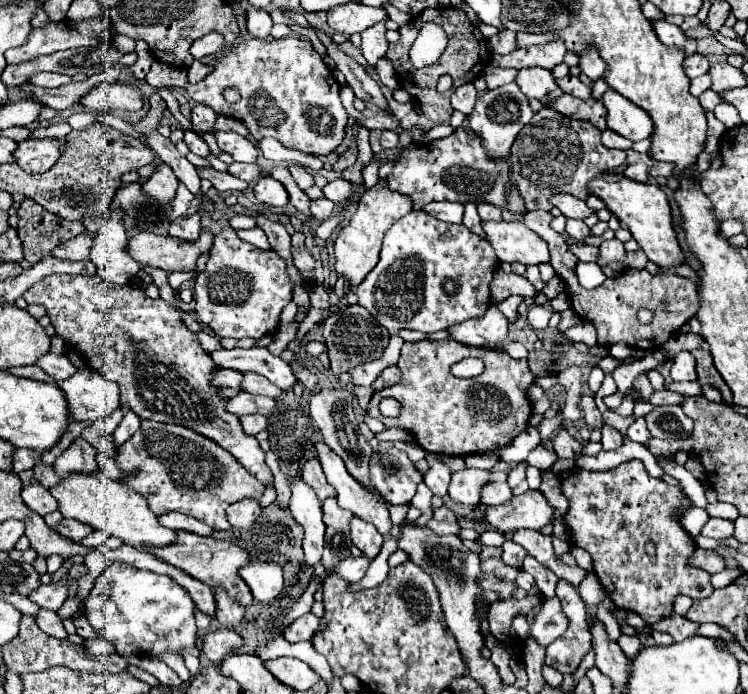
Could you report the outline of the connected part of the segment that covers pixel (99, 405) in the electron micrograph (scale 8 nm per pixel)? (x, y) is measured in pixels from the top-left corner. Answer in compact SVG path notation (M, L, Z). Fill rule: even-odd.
M90 368L78 370L74 378L58 382L58 386L66 394L70 416L78 422L96 422L120 406L118 384Z

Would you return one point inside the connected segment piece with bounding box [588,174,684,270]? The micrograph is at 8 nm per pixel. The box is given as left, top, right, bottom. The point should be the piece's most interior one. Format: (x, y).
(644, 209)

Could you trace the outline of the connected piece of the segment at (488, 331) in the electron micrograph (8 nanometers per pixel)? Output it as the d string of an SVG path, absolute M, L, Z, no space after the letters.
M492 304L482 318L474 320L470 318L450 328L450 336L466 346L484 346L484 344L498 346L508 340L508 334L510 334L510 322L498 310L496 304Z

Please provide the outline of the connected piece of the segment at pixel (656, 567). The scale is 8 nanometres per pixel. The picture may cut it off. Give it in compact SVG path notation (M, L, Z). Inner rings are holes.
M630 460L606 472L586 472L580 468L568 470L562 476L562 490L570 500L570 508L564 520L570 528L572 544L584 548L592 556L594 572L604 586L606 596L614 602L616 608L640 614L646 624L658 624L662 618L674 614L676 596L686 594L690 598L706 598L714 592L710 574L706 574L706 570L690 566L690 554L694 554L696 544L690 534L682 530L676 508L690 508L692 502L680 486L670 486L660 478L652 478L640 460ZM648 540L656 542L656 562L652 562L644 550L644 544Z

